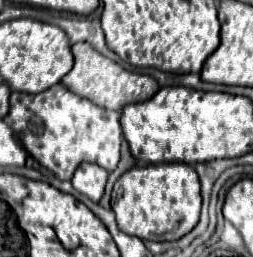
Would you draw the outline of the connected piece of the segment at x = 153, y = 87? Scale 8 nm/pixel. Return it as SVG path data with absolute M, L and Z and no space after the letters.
M86 42L74 44L72 54L74 54L74 68L62 78L62 82L68 90L88 98L90 102L94 102L98 106L104 106L108 110L122 110L126 104L148 100L160 90L158 82L152 76L144 76L144 74L124 70L120 64L116 64L114 60L102 56L100 52L96 52Z

